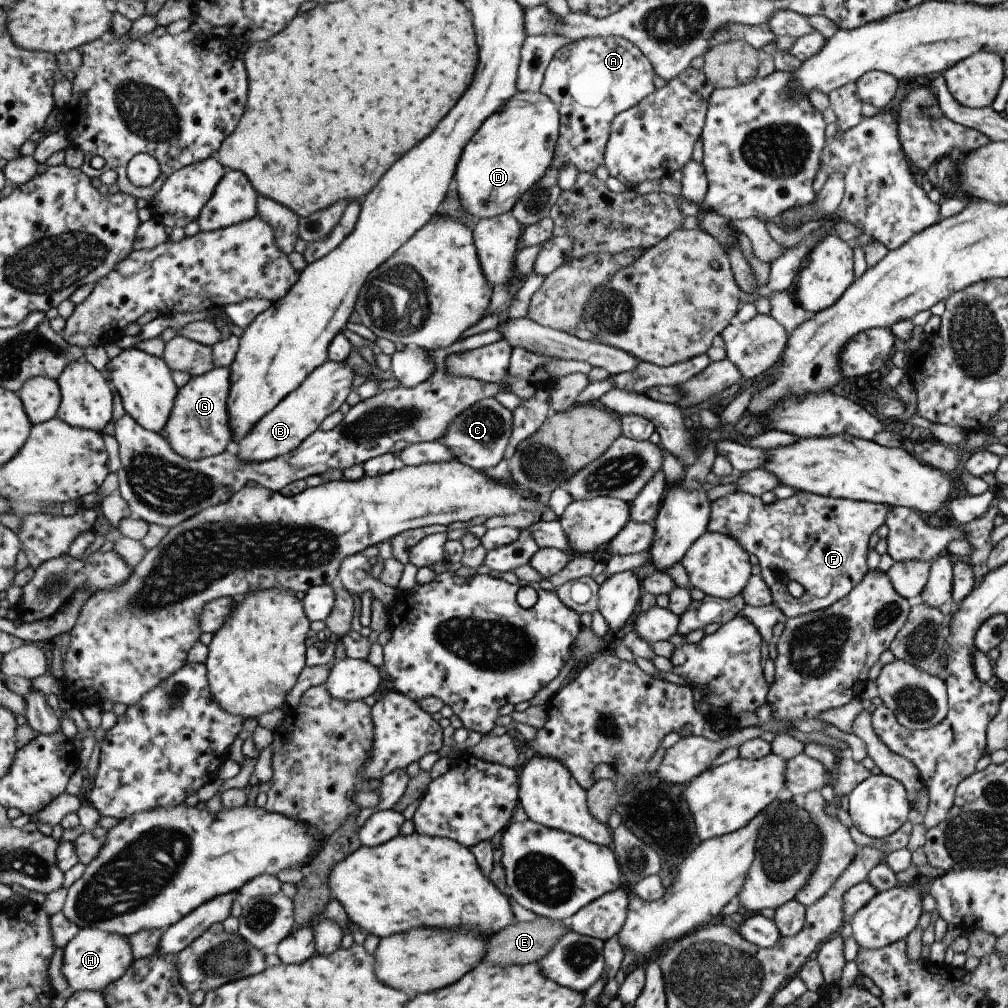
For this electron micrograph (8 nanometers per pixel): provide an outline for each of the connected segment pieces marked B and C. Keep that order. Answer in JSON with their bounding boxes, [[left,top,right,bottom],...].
[[231,361,354,462],[437,397,512,471]]

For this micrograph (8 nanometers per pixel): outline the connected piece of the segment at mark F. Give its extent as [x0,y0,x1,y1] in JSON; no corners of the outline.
[706,491,895,619]

